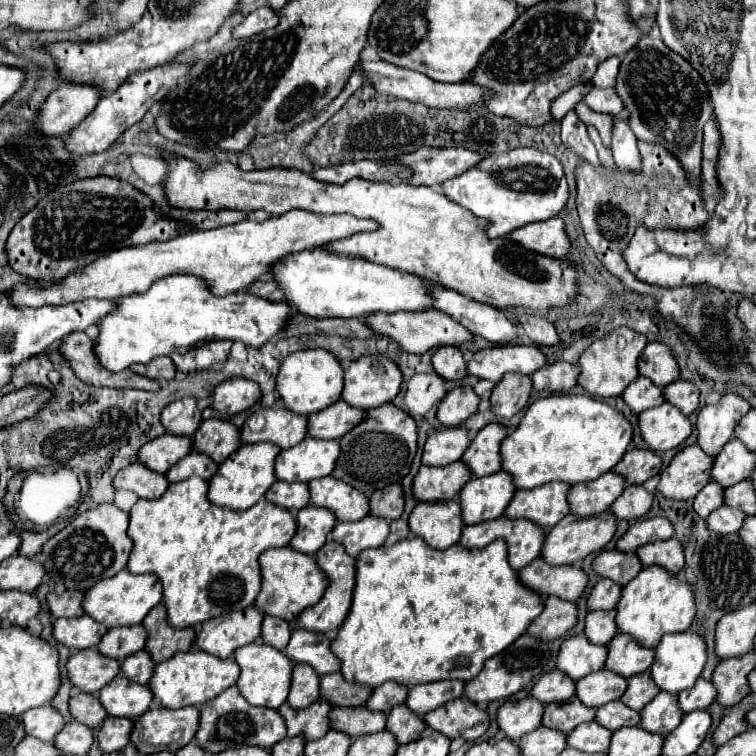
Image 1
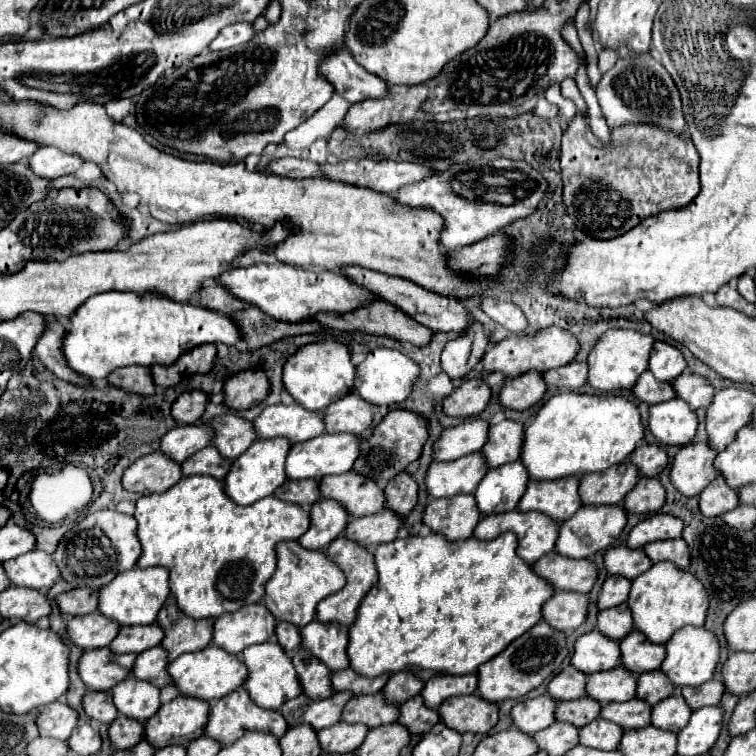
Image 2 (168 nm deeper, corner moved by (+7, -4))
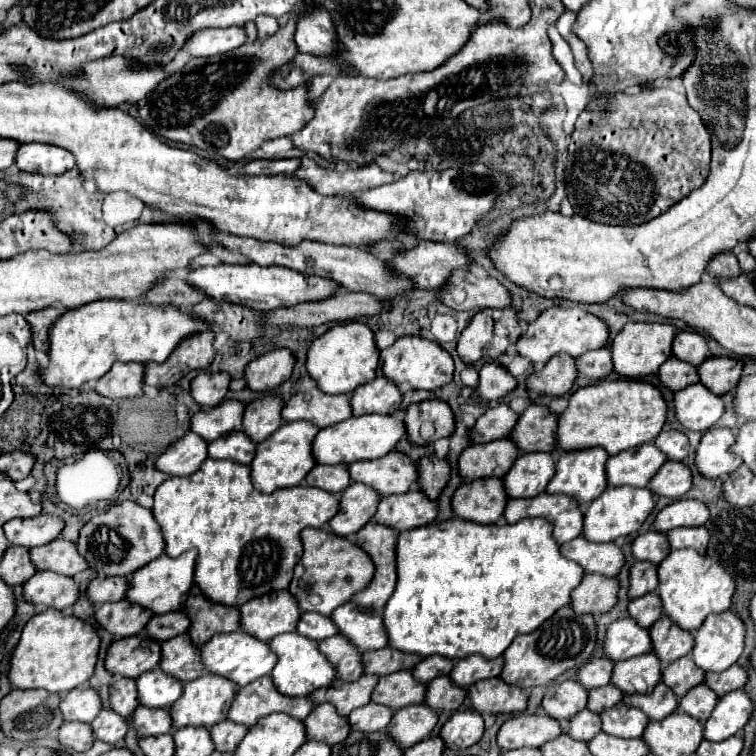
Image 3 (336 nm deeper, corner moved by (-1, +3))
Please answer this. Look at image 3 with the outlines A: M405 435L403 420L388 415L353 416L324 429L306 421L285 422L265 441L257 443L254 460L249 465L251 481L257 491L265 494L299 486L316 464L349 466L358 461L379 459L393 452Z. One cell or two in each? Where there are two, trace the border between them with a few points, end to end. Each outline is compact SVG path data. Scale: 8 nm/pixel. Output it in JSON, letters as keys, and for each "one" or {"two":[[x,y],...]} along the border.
{"A":{"two":[[321,430],[315,435],[311,443],[311,455],[316,463]]}}

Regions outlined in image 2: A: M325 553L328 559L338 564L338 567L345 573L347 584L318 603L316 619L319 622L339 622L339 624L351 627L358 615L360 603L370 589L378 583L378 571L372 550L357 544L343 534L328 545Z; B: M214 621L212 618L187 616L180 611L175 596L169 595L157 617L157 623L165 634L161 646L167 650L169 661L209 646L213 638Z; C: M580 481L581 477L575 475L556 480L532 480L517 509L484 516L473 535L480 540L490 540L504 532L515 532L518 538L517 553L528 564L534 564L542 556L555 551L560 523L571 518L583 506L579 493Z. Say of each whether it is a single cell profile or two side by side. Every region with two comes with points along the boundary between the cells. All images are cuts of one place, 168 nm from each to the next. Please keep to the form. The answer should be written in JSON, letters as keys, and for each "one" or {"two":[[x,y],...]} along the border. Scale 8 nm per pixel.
{"A":"one","B":"one","C":{"two":[[517,510],[541,511],[553,517],[559,523]]}}

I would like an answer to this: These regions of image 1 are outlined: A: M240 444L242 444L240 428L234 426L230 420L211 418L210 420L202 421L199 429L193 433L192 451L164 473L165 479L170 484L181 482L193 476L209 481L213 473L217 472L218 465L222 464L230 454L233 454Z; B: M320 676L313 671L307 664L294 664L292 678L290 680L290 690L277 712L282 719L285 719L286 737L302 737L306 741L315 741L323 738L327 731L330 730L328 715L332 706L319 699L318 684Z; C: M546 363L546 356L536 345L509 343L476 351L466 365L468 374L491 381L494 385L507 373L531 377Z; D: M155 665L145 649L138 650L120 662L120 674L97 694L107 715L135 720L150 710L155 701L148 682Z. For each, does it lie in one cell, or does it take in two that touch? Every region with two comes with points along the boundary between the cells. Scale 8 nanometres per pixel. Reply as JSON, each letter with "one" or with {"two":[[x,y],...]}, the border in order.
{"A":{"two":[[192,451],[204,454],[217,465]]},"B":{"two":[[318,699],[302,708],[294,708],[286,703]]},"C":"one","D":{"two":[[120,672],[124,677],[132,681],[147,685]]}}

